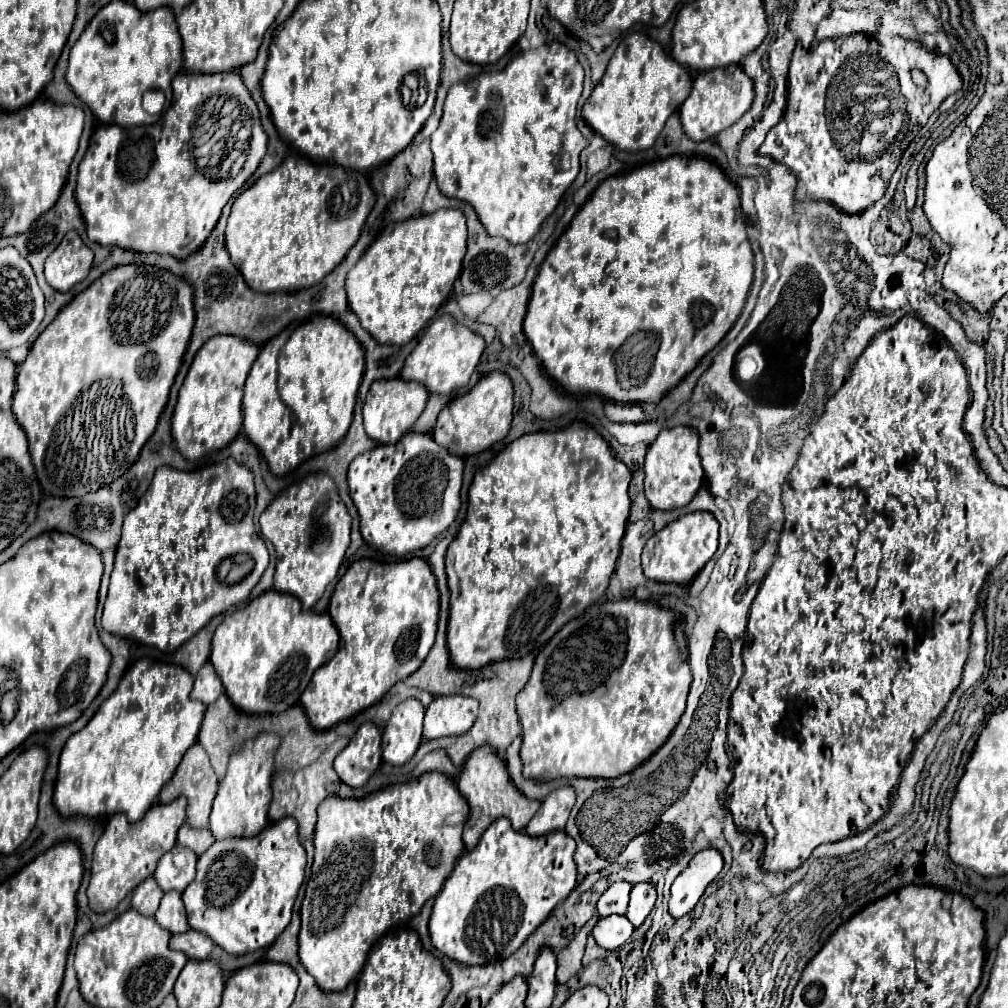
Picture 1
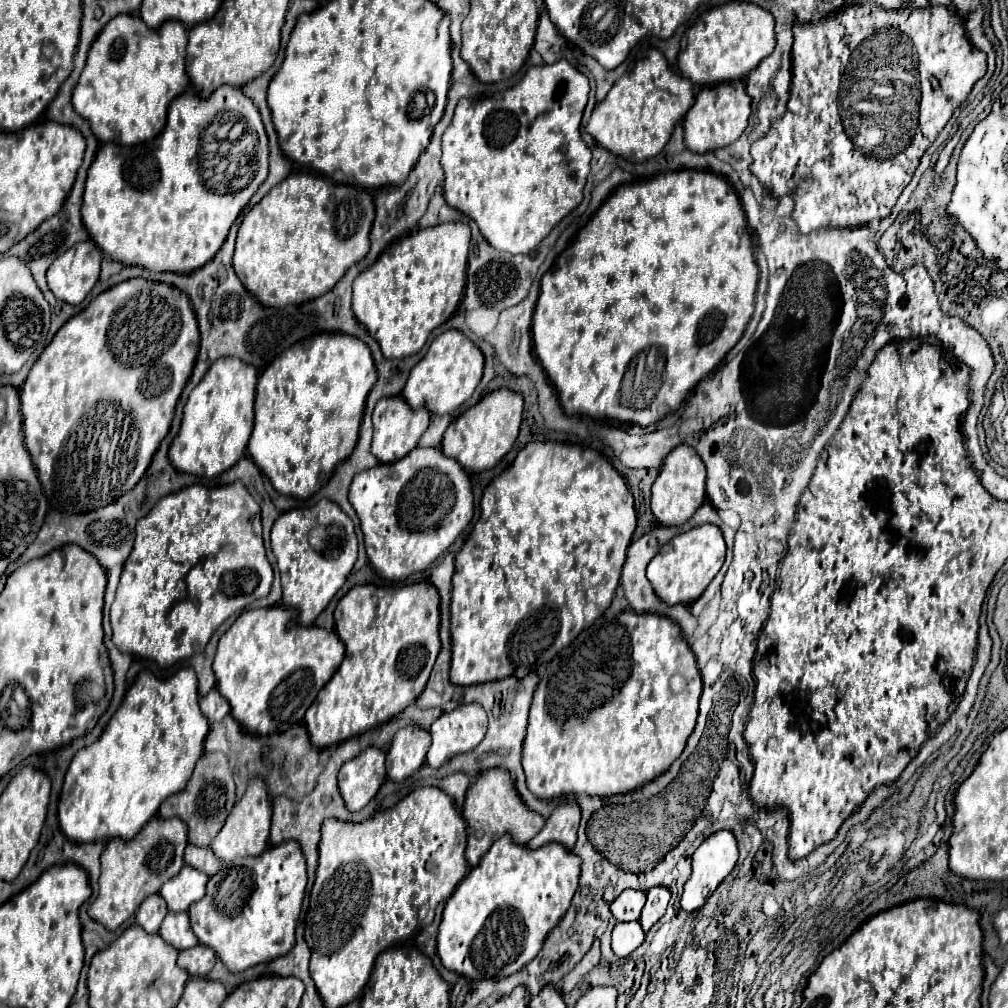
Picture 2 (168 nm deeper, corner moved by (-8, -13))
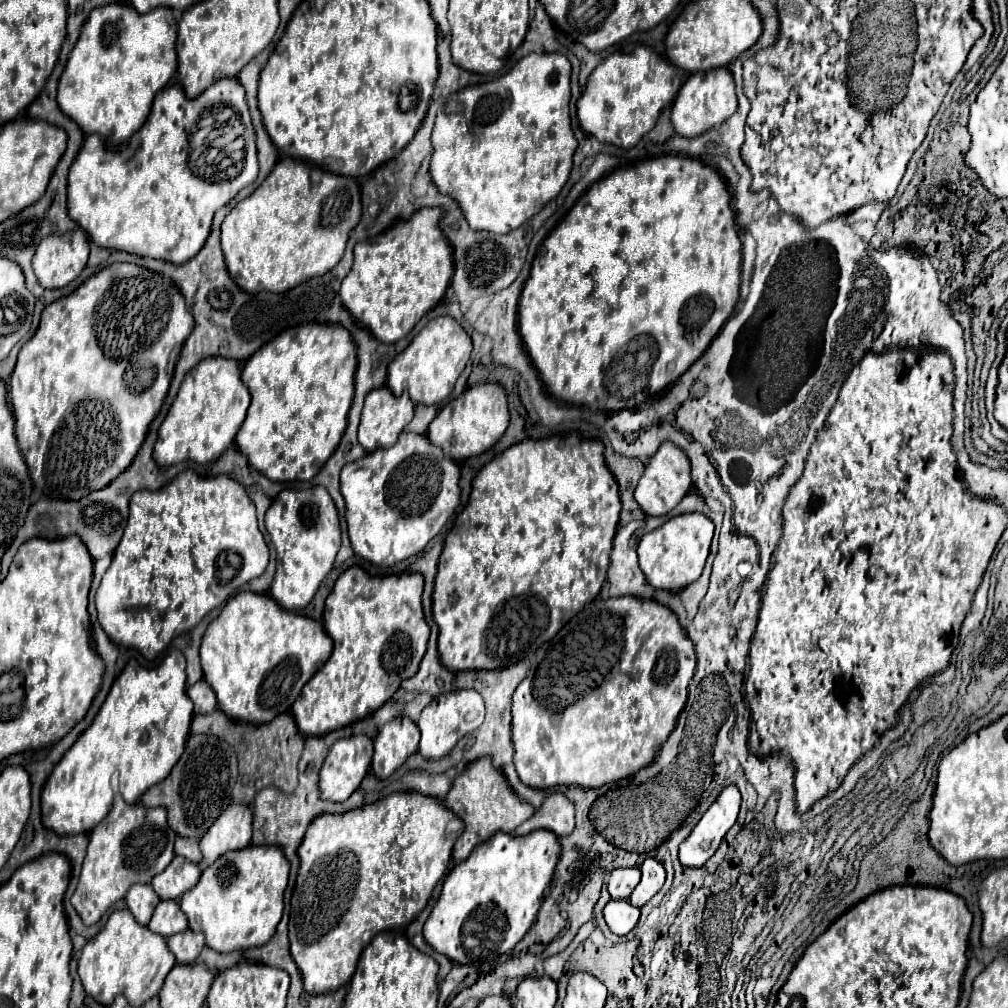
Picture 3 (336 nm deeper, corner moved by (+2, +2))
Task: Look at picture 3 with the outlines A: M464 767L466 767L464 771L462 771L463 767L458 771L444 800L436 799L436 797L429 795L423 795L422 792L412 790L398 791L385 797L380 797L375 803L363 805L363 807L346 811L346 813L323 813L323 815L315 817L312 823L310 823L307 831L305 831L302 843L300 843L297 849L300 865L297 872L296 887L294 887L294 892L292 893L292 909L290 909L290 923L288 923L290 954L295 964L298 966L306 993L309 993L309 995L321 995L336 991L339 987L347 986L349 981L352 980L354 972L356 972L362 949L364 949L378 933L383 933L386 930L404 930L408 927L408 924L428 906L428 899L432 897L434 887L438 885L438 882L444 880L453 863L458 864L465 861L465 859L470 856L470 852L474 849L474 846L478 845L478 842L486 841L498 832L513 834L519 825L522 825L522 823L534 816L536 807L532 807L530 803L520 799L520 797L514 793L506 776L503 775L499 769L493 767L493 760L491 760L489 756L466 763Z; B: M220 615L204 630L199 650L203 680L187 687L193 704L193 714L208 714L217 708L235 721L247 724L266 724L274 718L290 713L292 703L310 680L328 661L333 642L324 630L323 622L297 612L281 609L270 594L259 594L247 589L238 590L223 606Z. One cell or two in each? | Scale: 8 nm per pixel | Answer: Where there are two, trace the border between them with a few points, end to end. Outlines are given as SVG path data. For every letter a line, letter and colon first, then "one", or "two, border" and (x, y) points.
A: two, border (443, 800), (464, 825), (462, 832), (452, 845), (450, 856), (452, 863)
B: two, border (202, 680), (213, 691), (217, 707)

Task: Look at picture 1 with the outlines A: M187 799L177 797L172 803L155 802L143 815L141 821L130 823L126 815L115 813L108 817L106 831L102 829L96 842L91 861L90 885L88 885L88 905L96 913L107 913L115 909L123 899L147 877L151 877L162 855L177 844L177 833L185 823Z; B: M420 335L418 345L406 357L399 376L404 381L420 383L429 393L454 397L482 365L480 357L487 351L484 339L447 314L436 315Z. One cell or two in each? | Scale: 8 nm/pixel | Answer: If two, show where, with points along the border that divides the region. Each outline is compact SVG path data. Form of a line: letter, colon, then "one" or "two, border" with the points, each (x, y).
A: one
B: one

